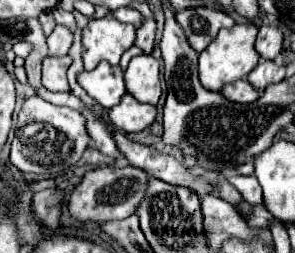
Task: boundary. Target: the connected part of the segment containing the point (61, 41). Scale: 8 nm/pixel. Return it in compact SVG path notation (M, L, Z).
M57 25L55 31L47 37L49 55L55 55L55 57L63 57L63 55L67 55L71 43L73 43L73 33L71 33L67 27Z

